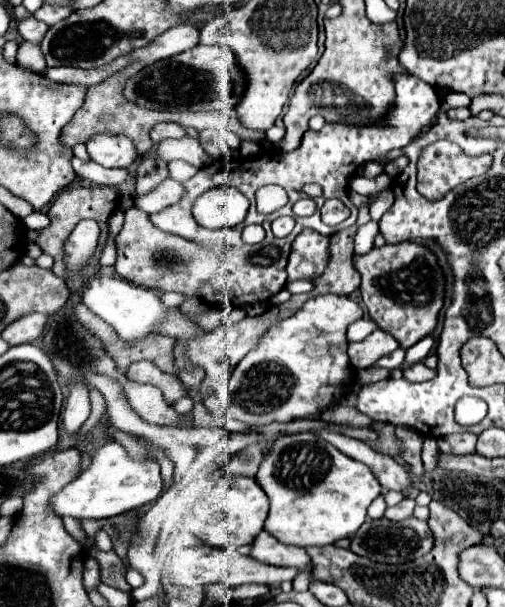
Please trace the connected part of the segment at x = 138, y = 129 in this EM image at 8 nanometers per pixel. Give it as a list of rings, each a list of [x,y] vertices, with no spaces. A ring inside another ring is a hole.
[[[133,64],[125,72],[119,72],[117,76],[111,76],[109,80],[105,80],[93,88],[87,88],[83,106],[75,112],[73,120],[61,132],[61,144],[67,148],[73,148],[75,144],[85,144],[95,134],[123,134],[135,144],[137,152],[147,154],[147,150],[153,148],[153,142],[149,138],[153,124],[177,122],[181,126],[191,126],[197,132],[211,128],[215,124],[215,112],[159,112],[159,110],[139,108],[137,104],[129,102],[123,96],[123,88],[125,88],[125,82],[129,80],[129,76],[135,76],[139,70],[141,70],[141,64]]]

